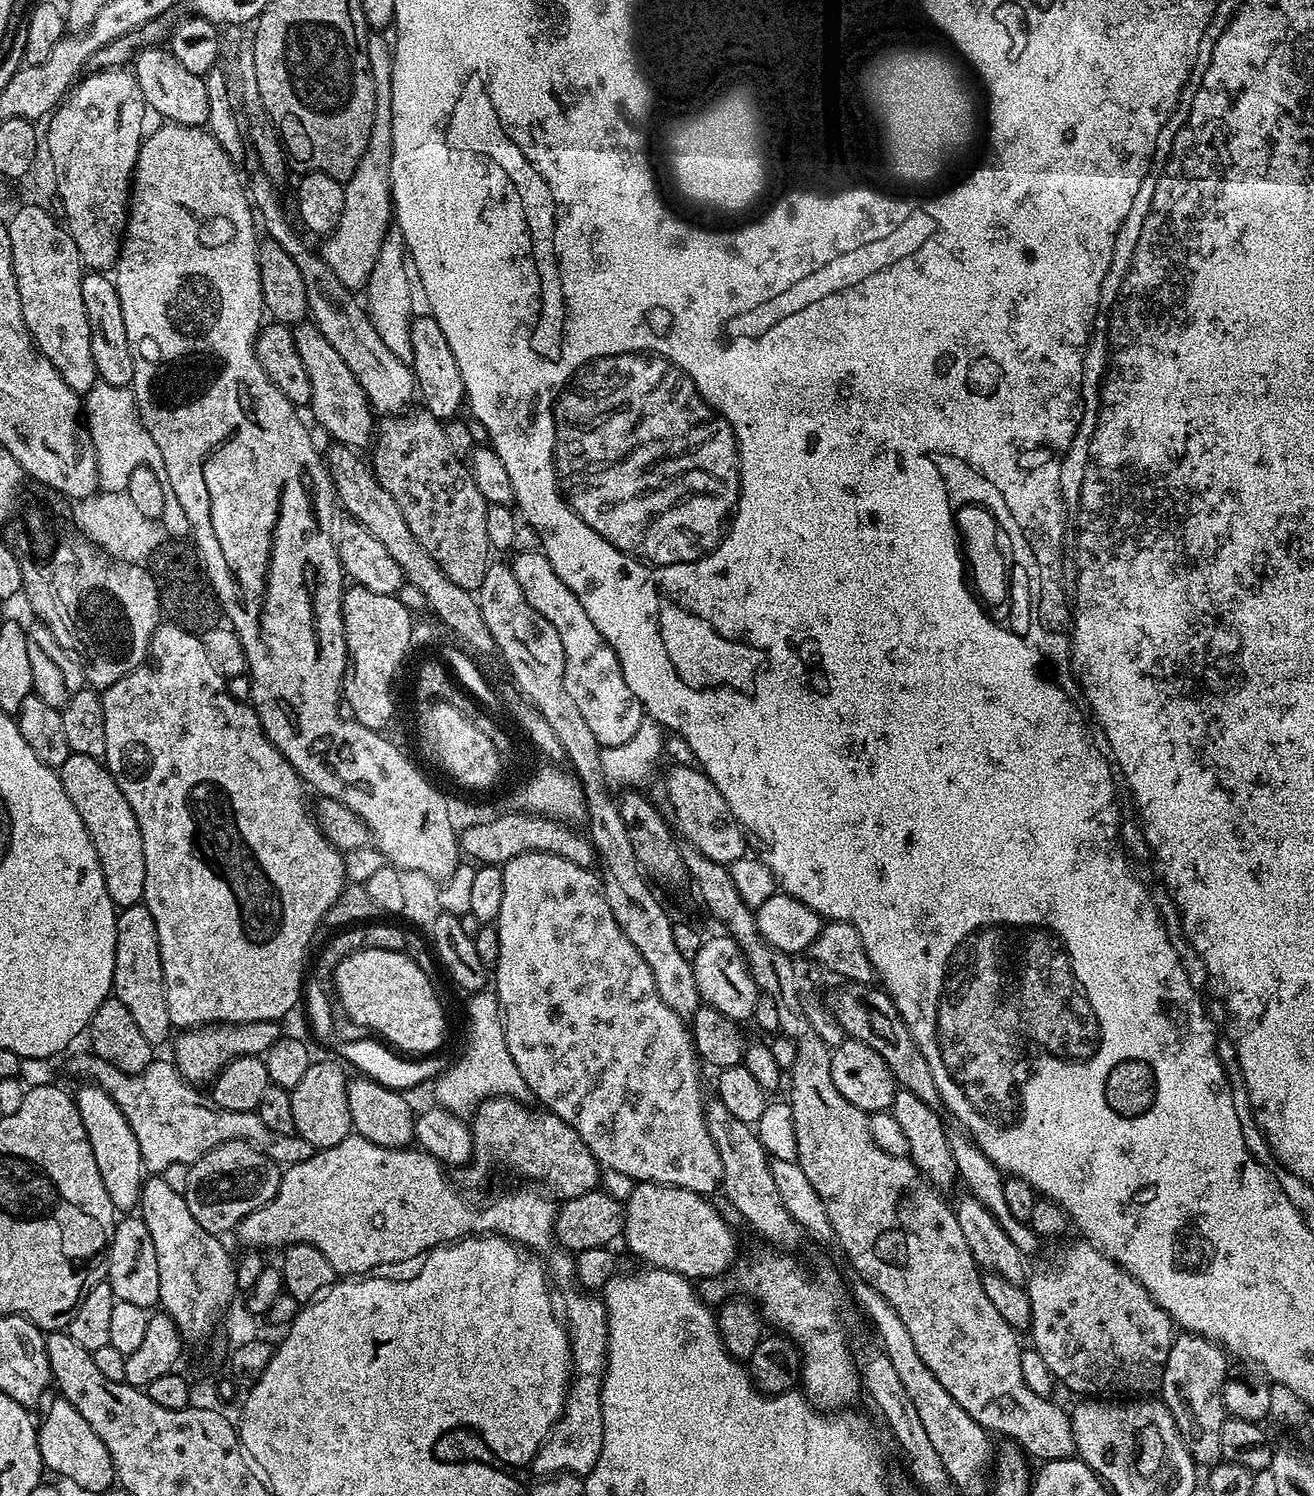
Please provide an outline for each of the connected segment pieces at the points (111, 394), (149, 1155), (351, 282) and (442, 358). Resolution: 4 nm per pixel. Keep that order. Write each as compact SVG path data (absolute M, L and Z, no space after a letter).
M97 382L82 400L82 416L86 421L88 437L92 439L99 487L105 492L127 489L130 474L139 468L148 468L162 482L162 490L172 483L166 478L164 455L158 450L158 442L150 438L146 426L140 421L136 409L136 394L131 387L118 388Z
M171 1063L158 1064L151 1069L156 1079L156 1092L149 1096L144 1092L138 1093L136 1101L126 1108L127 1120L138 1140L140 1159L149 1173L162 1174L166 1166L175 1164L191 1166L195 1160L202 1158L202 1154L231 1140L246 1142L281 1166L306 1162L306 1158L312 1156L314 1150L310 1142L295 1134L274 1134L274 1130L267 1128L255 1112L235 1112L196 1100L196 1092L192 1089L195 1087Z
M372 34L365 39L364 49L369 58L369 70L374 82L373 126L370 127L369 144L361 161L358 162L354 174L344 184L344 201L342 202L342 218L338 218L338 226L329 232L323 241L322 255L324 261L338 274L338 282L342 282L349 290L363 289L370 278L370 270L374 270L374 262L378 258L378 250L382 250L382 242L386 238L390 223L394 218L394 193L390 178L390 162L394 150L394 126L392 125L392 47L383 40L383 35Z
M431 314L413 315L410 322L410 342L412 343L412 359L410 367L416 376L416 391L421 400L423 411L431 414L441 422L459 417L460 407L466 404L462 370L458 370L458 362L454 358L454 350L450 350L450 342L446 342L446 334L442 334L442 326Z

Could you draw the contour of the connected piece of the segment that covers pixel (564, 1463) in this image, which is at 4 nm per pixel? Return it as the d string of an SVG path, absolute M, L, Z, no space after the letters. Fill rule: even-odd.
M571 1285L569 1287L569 1293L566 1296L564 1301L564 1313L567 1313L567 1318L569 1319L569 1324L600 1324L600 1328L584 1328L584 1332L576 1332L576 1344L584 1344L584 1348L588 1348L588 1352L580 1352L580 1361L576 1363L576 1384L571 1388L569 1394L572 1398L572 1416L568 1416L568 1424L564 1424L564 1428L560 1428L560 1440L553 1440L553 1438L548 1437L545 1440L545 1444L548 1445L548 1448L545 1448L543 1445L540 1449L543 1450L544 1456L536 1456L531 1462L531 1467L533 1469L536 1468L536 1476L543 1478L546 1476L555 1476L558 1472L572 1472L575 1476L585 1477L588 1475L590 1470L594 1470L594 1462L598 1462L598 1454L602 1454L602 1438L604 1437L604 1424L596 1424L596 1420L602 1420L602 1410L596 1412L596 1401L592 1400L592 1396L600 1396L600 1386L604 1378L604 1370L608 1366L608 1311L606 1310L606 1306L604 1305L603 1299L599 1295L596 1294L585 1294L579 1285ZM580 1392L588 1392L588 1400L592 1400L592 1404L588 1404L588 1416L584 1416L584 1404L580 1404Z

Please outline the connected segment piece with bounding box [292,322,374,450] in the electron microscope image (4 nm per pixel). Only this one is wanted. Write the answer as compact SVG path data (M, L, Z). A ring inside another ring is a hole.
M301 322L292 328L294 346L298 348L298 358L302 358L302 366L306 366L306 375L310 378L310 394L312 416L329 432L337 444L345 448L357 450L367 449L374 440L373 409L368 403L362 386L350 374L350 366L338 358L334 346L322 338L322 334L311 322Z

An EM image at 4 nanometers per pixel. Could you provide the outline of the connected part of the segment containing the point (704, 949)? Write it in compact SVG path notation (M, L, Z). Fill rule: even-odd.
M719 935L701 939L698 954L691 961L698 994L707 1007L718 1010L727 1020L751 1021L761 989L757 988L740 947L728 935Z

